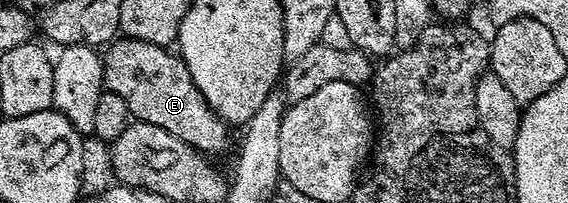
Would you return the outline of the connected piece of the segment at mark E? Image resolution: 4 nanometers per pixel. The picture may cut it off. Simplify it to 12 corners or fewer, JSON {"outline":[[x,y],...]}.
{"outline":[[120,37],[102,51],[103,85],[132,119],[204,156],[228,123],[182,57]]}

